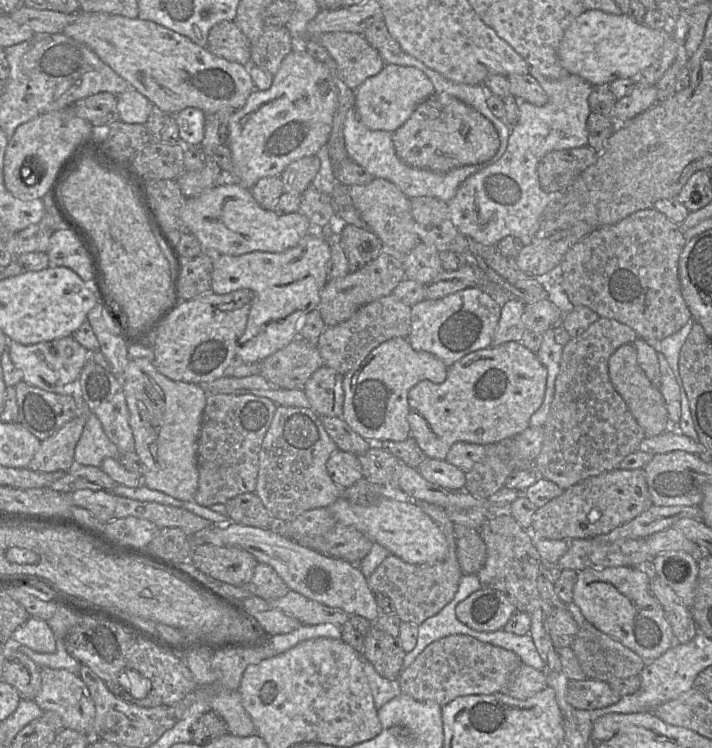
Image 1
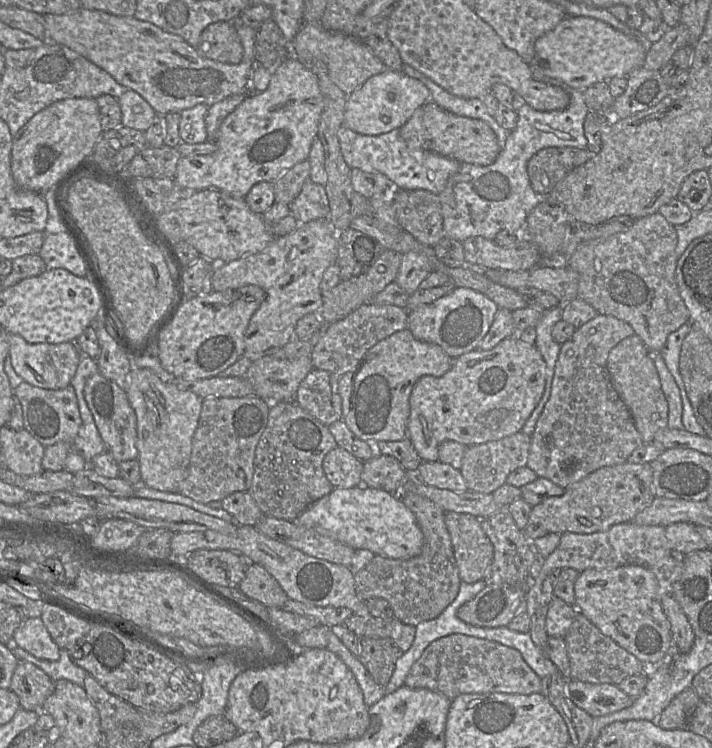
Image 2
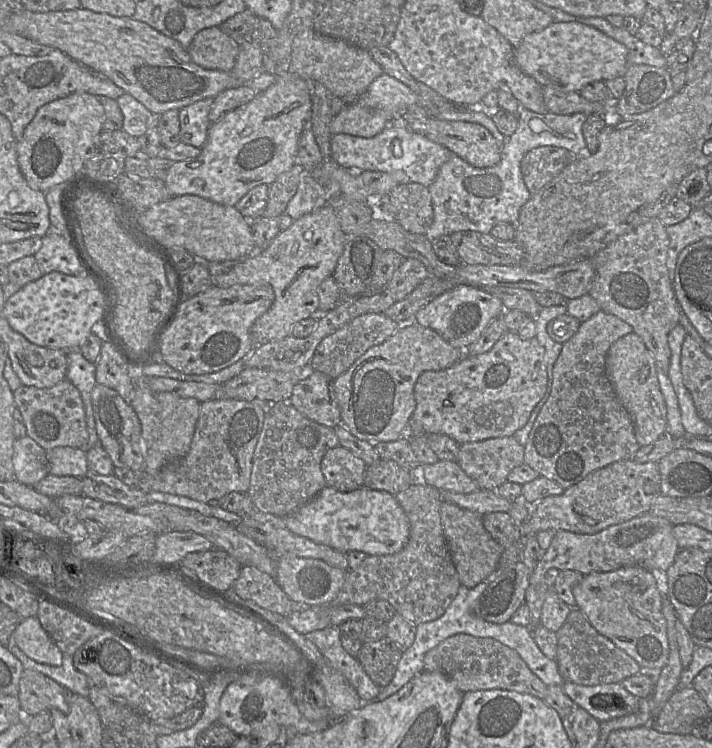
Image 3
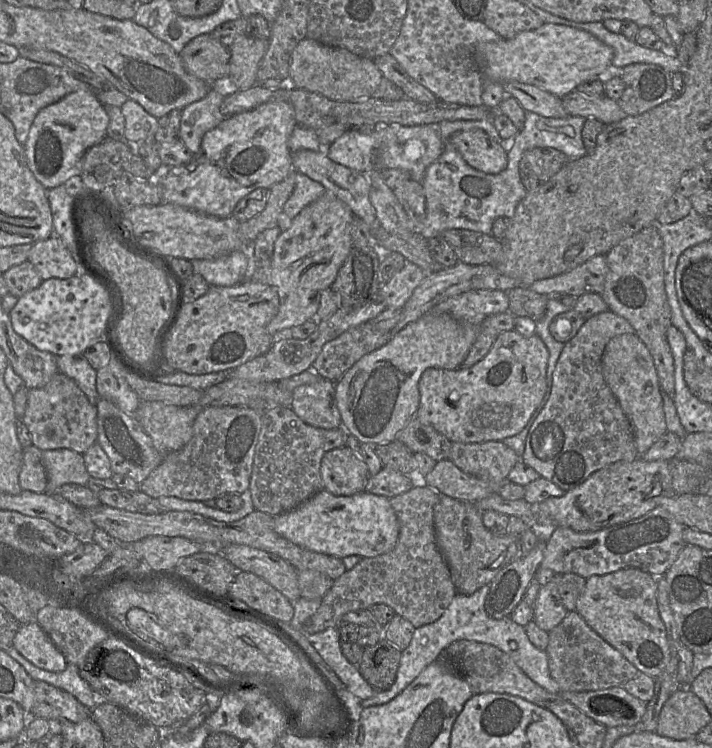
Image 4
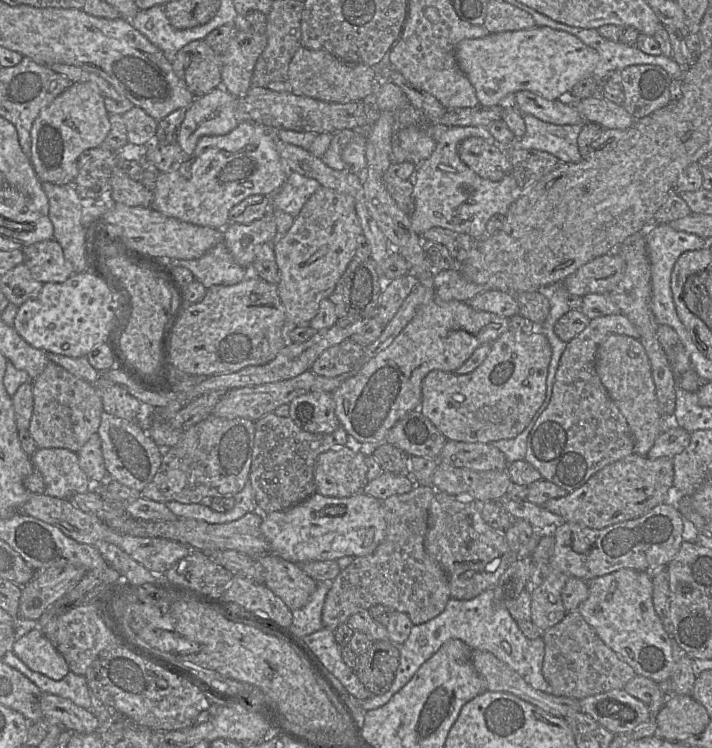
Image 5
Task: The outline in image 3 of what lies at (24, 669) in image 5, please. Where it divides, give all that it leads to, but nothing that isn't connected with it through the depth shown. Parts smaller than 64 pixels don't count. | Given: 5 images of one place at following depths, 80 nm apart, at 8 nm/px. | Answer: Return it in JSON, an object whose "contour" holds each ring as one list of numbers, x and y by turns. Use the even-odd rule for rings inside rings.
{"contour":[[13,633,9,643,6,646,8,651,13,654,23,665,24,669,34,670,51,678,67,691,76,693,82,697,88,698,90,681,87,676,79,672,74,664,72,656,63,653,63,662,61,666,50,666,38,663,27,657,15,644]]}

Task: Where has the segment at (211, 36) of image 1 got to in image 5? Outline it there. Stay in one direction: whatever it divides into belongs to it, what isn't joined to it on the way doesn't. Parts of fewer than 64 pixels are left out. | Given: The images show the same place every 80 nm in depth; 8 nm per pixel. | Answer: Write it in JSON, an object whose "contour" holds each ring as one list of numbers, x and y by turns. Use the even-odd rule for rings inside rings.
{"contour":[[195,40,182,47,172,62,172,68,195,98,221,85,221,55,213,51,205,40]]}

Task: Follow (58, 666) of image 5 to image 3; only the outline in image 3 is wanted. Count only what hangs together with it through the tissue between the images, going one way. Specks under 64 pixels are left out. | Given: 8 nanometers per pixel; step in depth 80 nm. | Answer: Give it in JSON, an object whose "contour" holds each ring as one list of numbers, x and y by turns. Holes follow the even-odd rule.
{"contour":[[37,616,22,619,13,632,16,646,30,659,50,666,61,666,63,653,42,628]]}

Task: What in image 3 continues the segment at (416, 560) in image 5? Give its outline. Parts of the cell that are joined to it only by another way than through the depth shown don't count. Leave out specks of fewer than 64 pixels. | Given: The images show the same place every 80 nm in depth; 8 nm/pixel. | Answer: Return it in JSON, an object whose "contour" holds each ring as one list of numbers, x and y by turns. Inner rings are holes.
{"contour":[[415,480,394,496,409,520,409,539,404,548,395,554,367,556,358,568,347,570,344,584,332,602,289,614,287,621,298,633,307,635,330,626,331,612,337,606,365,606,377,599,389,602,397,614,414,626,434,621,445,613,461,583,441,524,441,492]]}

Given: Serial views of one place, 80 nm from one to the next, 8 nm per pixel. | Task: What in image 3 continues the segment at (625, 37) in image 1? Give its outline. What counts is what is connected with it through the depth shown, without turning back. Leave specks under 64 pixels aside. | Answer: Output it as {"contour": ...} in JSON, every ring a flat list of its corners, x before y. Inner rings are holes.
{"contour":[[553,22,544,29,528,34,514,48,514,59,518,68,534,78,541,86,549,86,568,92,580,92,582,88,595,81,623,77,627,67,627,48,597,29,579,22]]}

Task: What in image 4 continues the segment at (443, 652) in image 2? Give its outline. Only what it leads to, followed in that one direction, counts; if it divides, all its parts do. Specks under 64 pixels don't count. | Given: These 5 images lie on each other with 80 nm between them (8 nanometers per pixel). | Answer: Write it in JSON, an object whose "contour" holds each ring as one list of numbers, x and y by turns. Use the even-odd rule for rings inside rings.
{"contour":[[457,640,444,650,441,658,446,658,456,667,458,673,469,684,473,694,506,693,547,709,554,703,564,701,560,693,550,693,533,682,508,654,493,645,471,640]]}

